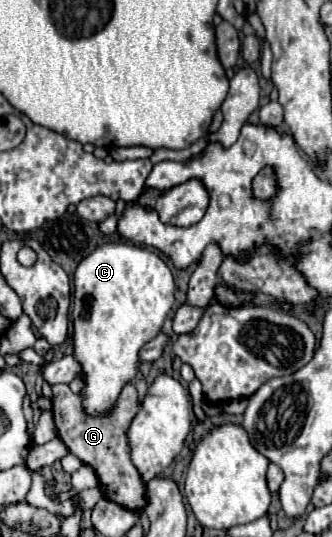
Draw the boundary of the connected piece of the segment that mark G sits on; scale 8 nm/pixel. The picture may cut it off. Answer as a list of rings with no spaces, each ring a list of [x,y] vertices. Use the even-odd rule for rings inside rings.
[[[53,384],[53,418],[59,438],[71,454],[95,470],[105,498],[127,510],[143,510],[147,504],[147,486],[135,464],[131,464],[125,436],[127,424],[131,424],[137,410],[137,390],[133,384],[123,386],[117,406],[105,416],[87,414],[83,408],[83,396],[73,394],[69,384]]]

